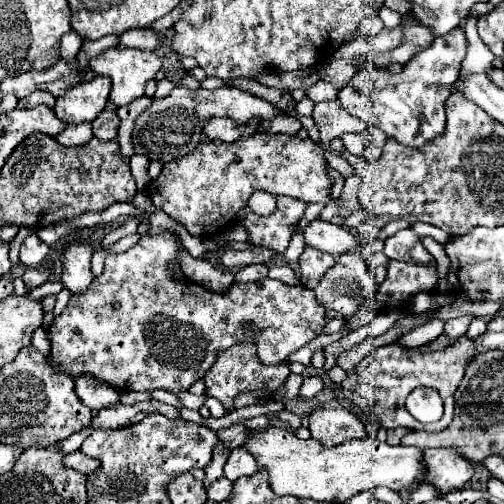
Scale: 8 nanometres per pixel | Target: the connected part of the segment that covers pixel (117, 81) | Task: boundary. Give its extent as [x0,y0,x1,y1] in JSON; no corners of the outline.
[90,47,160,107]

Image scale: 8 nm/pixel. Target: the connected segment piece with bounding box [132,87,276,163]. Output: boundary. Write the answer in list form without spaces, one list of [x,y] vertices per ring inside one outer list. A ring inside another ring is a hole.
[[[174,87],[170,95],[162,99],[154,99],[152,105],[136,119],[134,131],[132,131],[132,145],[136,153],[142,153],[152,161],[168,163],[196,149],[196,145],[200,143],[202,129],[212,117],[232,117],[240,123],[246,123],[254,117],[264,121],[264,119],[272,119],[274,115],[276,113],[272,103],[234,87],[214,89],[214,91],[208,91],[208,89],[190,91],[186,87]]]

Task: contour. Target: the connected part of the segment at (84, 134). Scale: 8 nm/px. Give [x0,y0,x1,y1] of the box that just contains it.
[56,123,92,147]

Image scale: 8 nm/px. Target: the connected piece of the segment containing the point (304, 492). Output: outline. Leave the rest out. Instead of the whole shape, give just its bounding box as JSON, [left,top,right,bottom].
[242,427,422,503]

